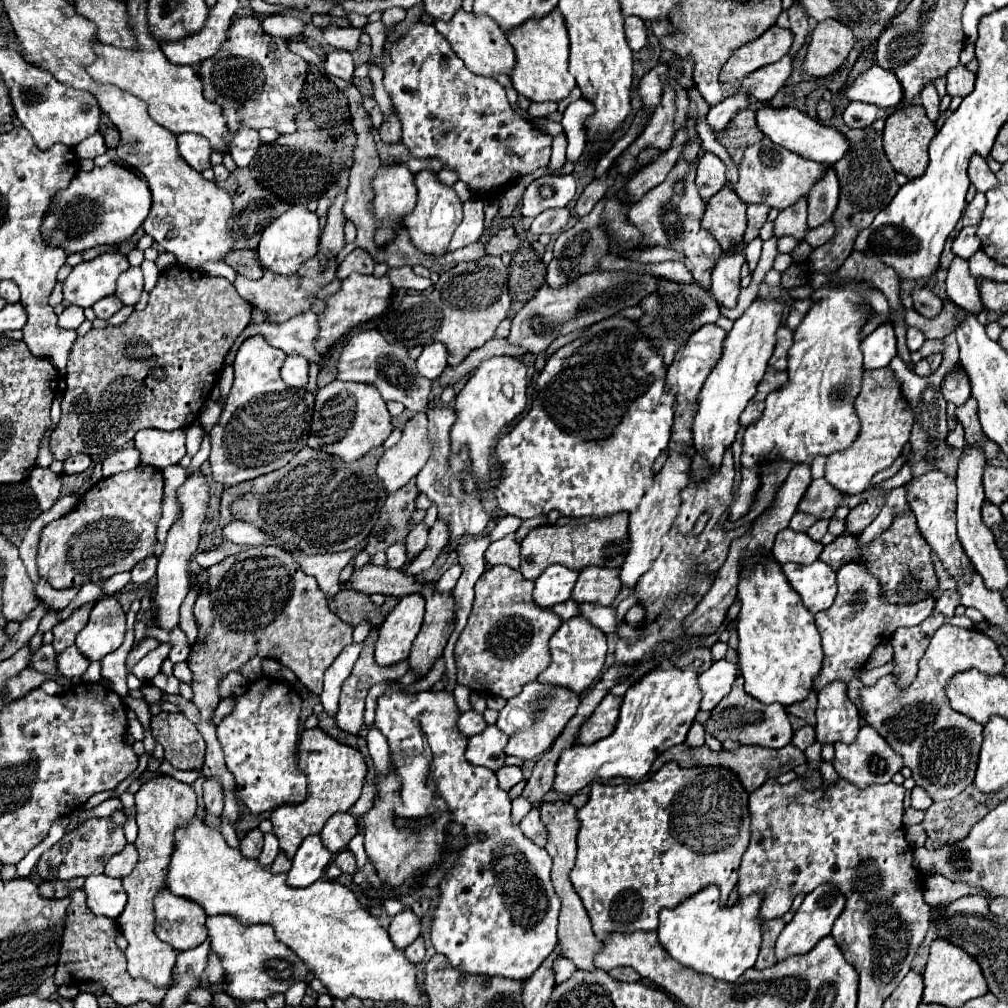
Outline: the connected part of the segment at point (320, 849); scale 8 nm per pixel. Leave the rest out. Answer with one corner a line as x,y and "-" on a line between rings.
310,835
302,841
298,853
294,855
286,883
290,887
308,887
322,877
330,861
332,853
324,847
320,835

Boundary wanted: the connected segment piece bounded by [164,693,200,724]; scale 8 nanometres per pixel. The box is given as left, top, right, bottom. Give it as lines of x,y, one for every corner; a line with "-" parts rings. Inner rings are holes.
164,693
164,700
168,700
169,702
180,707
182,713
192,723
197,724
199,722
200,719
199,710
191,701
185,699
181,694
172,695

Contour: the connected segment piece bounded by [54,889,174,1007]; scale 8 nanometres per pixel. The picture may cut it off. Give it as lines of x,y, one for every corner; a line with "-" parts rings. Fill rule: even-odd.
74,891
70,895
72,903
68,907
64,937
62,937
62,949
58,959
58,969
54,975
56,985
80,985
82,981
100,981
106,987
106,993
124,1007
130,1007
138,1001
148,1003
160,1003
164,999
164,993
172,987
174,981
164,985
164,989
156,989
156,985
148,985
142,977
130,977
126,969
126,957
116,945
118,925
110,917
96,917
88,905
86,905
86,893

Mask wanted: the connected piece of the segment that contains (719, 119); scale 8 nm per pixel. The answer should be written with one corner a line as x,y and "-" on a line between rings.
736,93
736,95
732,95
732,97
726,97
724,101
720,101
720,103
716,103
716,105
712,105
710,107
710,111
708,111
708,117
706,117
706,123
710,125
710,129
716,133
716,131
722,131
728,123
730,123
730,119
732,119
732,115
736,113
736,111
742,111
742,109
746,109
748,107
748,95
746,93

